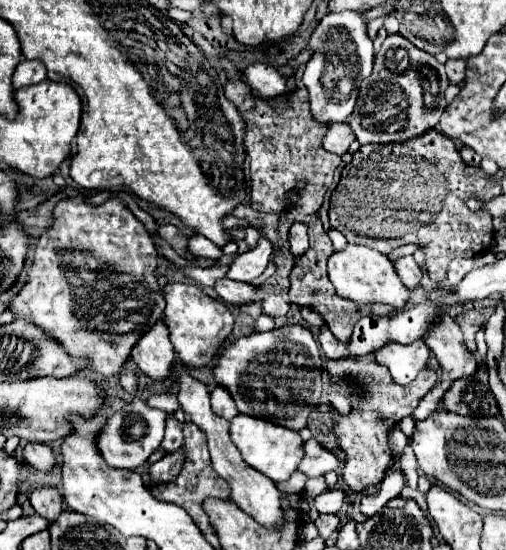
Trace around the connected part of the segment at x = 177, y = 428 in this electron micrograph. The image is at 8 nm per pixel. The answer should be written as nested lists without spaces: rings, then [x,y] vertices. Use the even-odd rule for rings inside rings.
[[[172,414],[168,416],[168,420],[166,420],[166,436],[164,436],[162,444],[160,444],[160,448],[166,454],[170,454],[170,452],[174,452],[176,448],[182,446],[182,426],[184,426],[184,422],[172,420]]]

